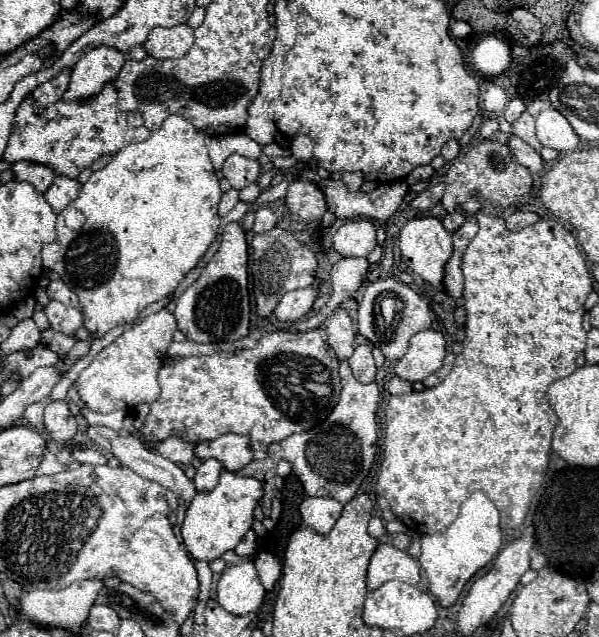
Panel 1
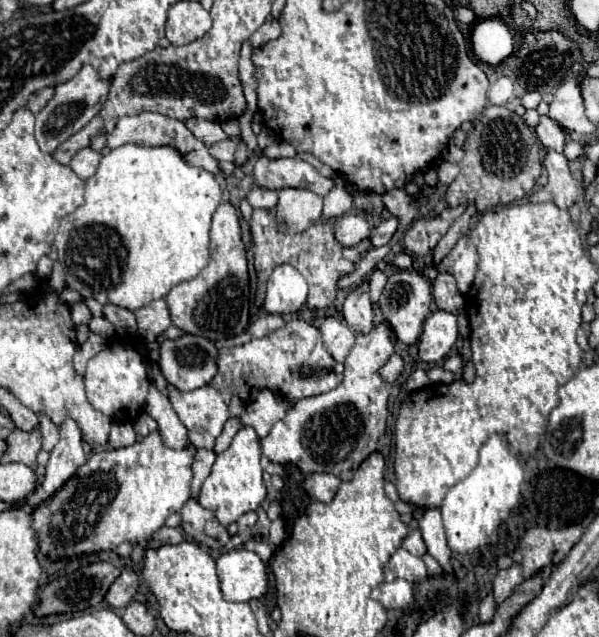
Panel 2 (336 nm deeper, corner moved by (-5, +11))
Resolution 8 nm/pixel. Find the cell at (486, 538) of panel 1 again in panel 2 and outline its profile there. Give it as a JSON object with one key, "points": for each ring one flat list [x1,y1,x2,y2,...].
{"points":[[492,435,480,449,480,461,476,469,448,491,440,507,446,541,454,553,472,553,480,545,484,545,494,531,498,531,500,523,506,521,510,513,518,507,522,477,522,465,510,451,508,443,500,435]]}

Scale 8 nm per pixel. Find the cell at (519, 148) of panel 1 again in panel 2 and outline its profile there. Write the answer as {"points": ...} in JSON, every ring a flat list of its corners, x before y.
{"points":[[550,149,546,153,544,165,548,171,548,183,540,191,530,195,532,203,552,201,554,205,558,205,558,209,568,209,570,205,574,205,574,201,578,199,578,185,570,175,568,163,570,161,566,159,566,155,558,151]]}

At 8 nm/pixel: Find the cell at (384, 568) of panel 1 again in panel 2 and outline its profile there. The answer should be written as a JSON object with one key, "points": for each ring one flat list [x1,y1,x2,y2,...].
{"points":[[400,547,390,557,390,561,388,561,386,569,384,569,384,577,386,577,386,581,402,577,402,579,406,579,410,583,418,583,418,581,428,577,428,571,426,571,426,565,424,565,424,561,420,557,414,557,412,553,408,553,406,549]]}

